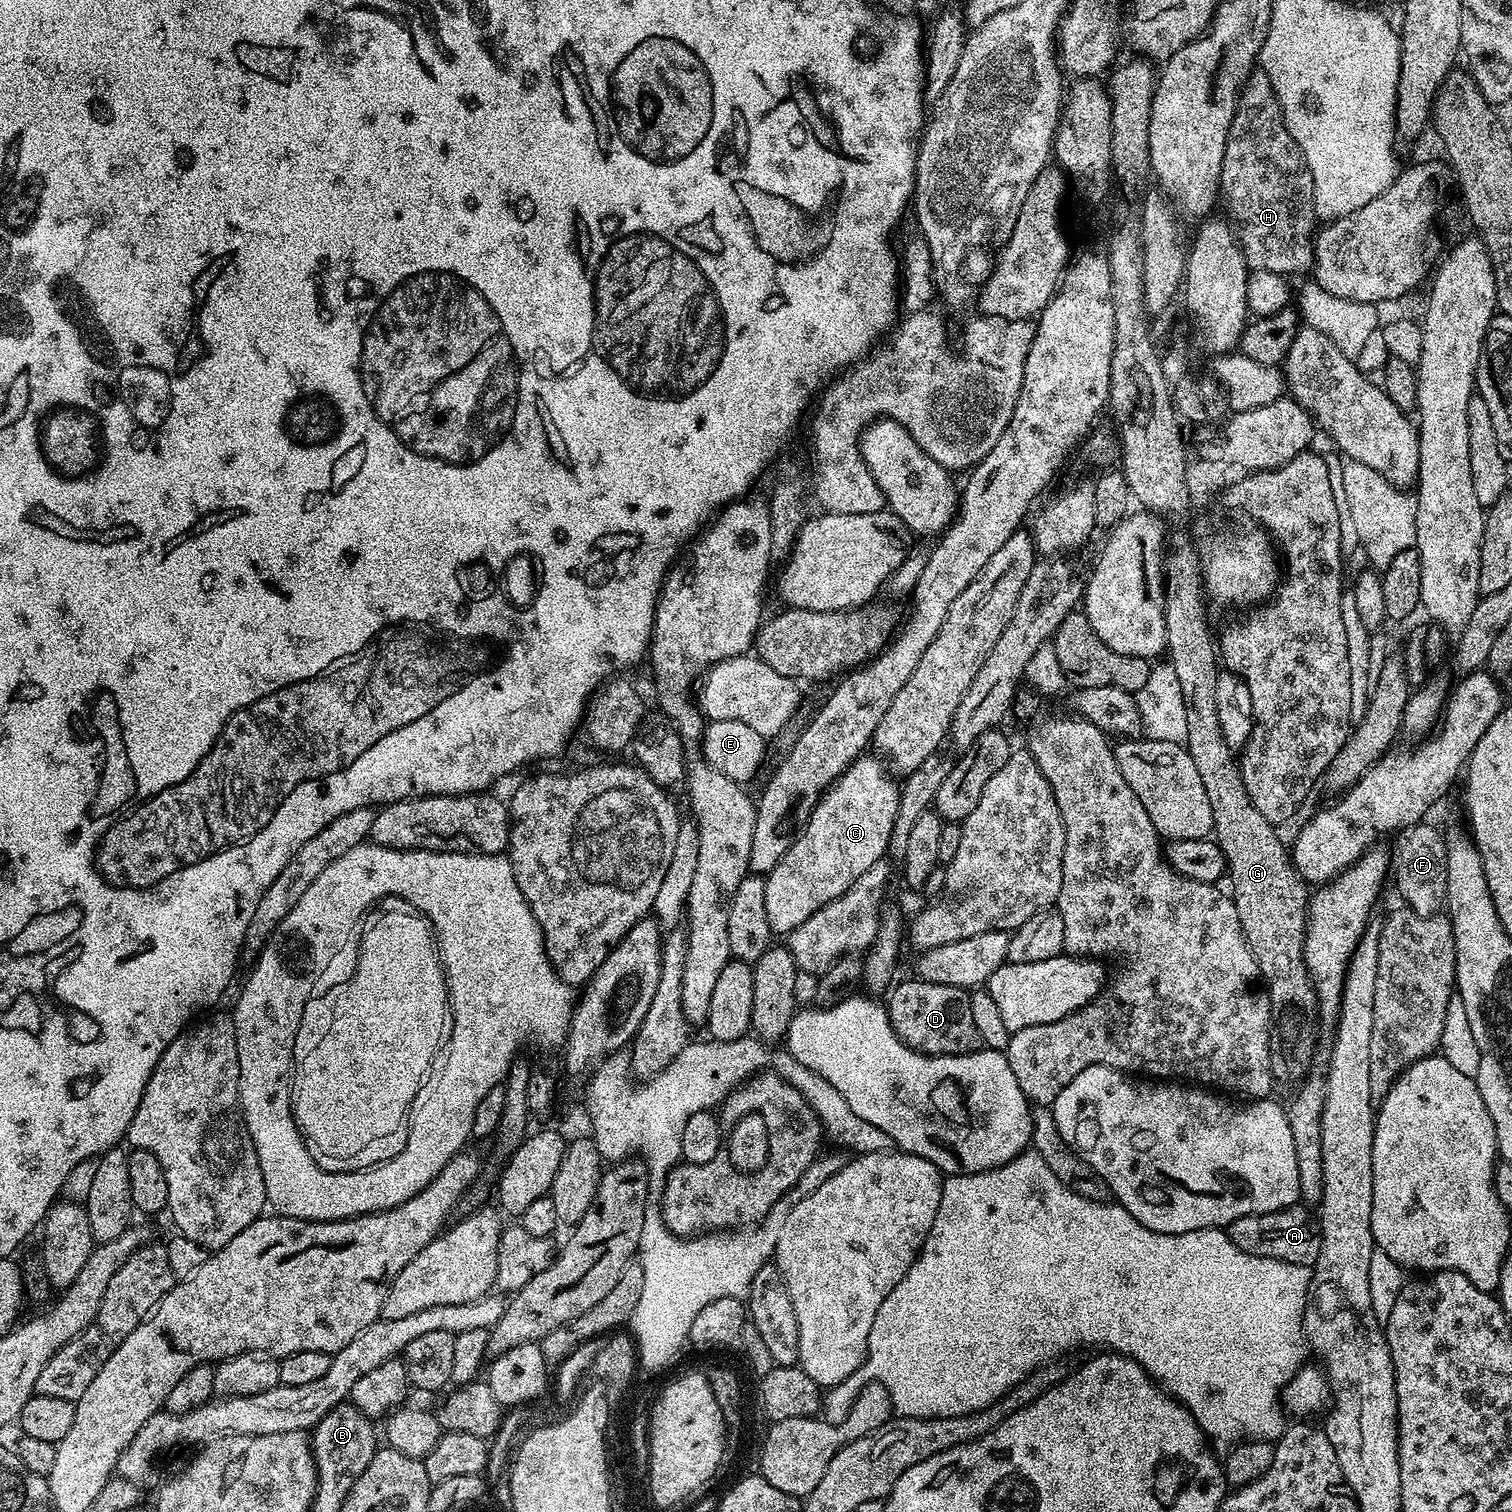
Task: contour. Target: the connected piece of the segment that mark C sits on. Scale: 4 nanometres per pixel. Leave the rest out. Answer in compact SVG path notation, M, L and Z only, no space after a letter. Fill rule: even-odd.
M865 754L859 760L855 760L835 780L831 788L824 791L824 795L814 806L803 832L797 836L790 850L786 850L782 862L778 862L778 866L774 866L774 870L767 873L764 881L766 918L773 933L787 934L802 926L802 922L806 922L806 918L810 918L814 910L822 910L826 902L834 902L834 898L850 890L850 886L854 886L854 882L858 882L858 878L862 878L862 874L866 874L866 870L870 870L874 862L885 859L888 842L894 830L894 818L898 814L901 785L897 781L892 781L889 769L875 755L871 755Z

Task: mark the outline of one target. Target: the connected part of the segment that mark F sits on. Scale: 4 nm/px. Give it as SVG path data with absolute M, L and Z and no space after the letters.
M1429 822L1412 824L1395 837L1396 849L1390 852L1390 872L1403 903L1419 916L1437 915L1446 904L1446 846L1444 832Z

